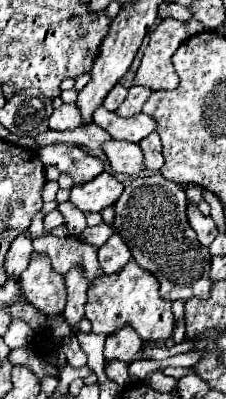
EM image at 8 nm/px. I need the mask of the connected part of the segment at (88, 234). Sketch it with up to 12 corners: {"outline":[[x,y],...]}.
{"outline":[[110,223],[86,227],[80,239],[100,247],[114,235]]}

